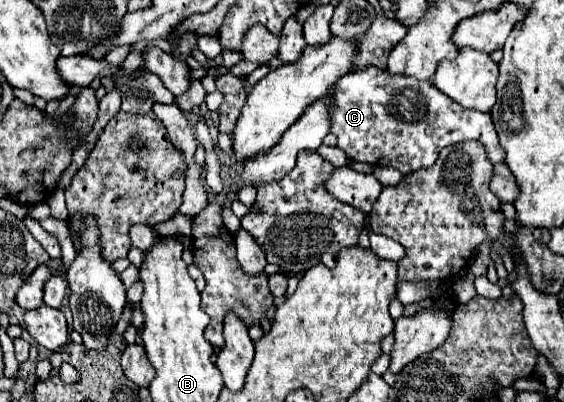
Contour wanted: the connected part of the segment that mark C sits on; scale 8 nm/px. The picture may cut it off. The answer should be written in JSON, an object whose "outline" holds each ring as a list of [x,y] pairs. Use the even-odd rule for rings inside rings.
{"outline":[[[374,65],[346,73],[334,85],[328,113],[330,133],[336,135],[338,147],[352,161],[394,167],[408,175],[422,167],[432,167],[444,147],[476,139],[486,145],[492,163],[504,163],[506,153],[502,153],[502,147],[498,145],[490,113],[460,107],[456,101],[442,95],[430,81],[394,77]]]}

